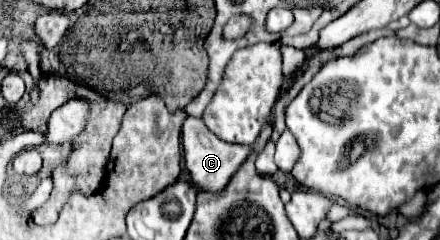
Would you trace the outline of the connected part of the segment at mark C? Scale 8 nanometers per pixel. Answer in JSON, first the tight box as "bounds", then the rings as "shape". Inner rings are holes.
{"bounds":[183,117,251,193],"shape":[[[187,117],[183,123],[183,149],[185,149],[185,163],[191,173],[191,181],[199,187],[199,191],[211,191],[211,193],[225,189],[233,173],[241,167],[241,163],[251,153],[249,145],[233,145],[221,141],[197,117]]]}

